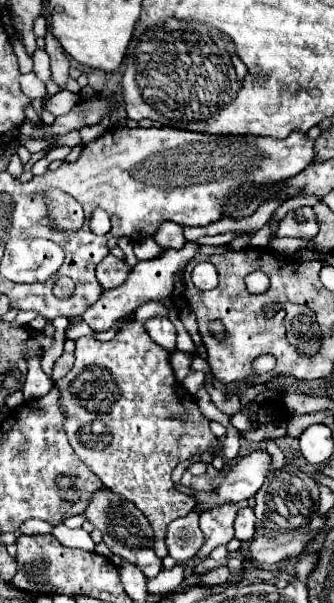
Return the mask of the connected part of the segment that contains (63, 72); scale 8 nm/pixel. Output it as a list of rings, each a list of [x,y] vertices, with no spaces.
[[[47,31],[47,35],[45,35],[45,51],[51,57],[51,79],[55,79],[55,83],[63,89],[65,81],[67,81],[69,61],[67,61],[67,55],[65,55],[61,43],[57,43],[57,37],[53,35],[53,31]]]

